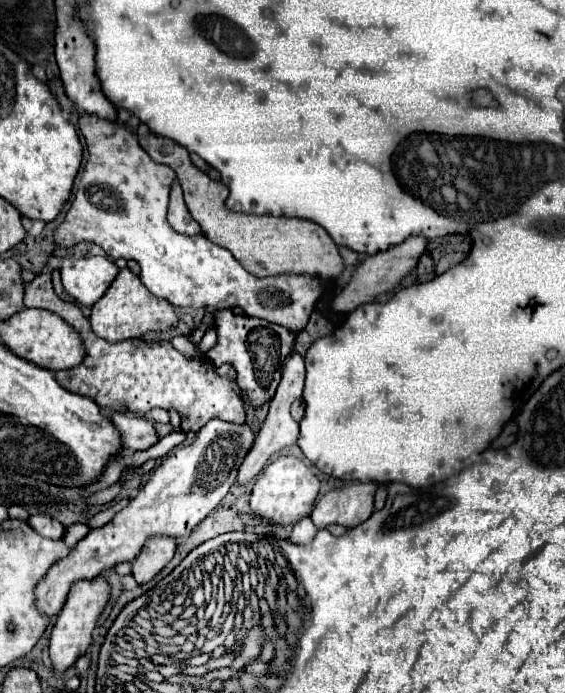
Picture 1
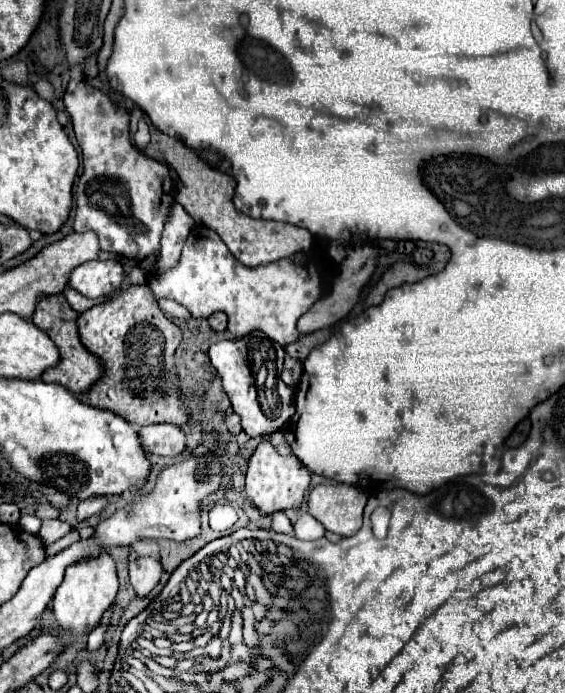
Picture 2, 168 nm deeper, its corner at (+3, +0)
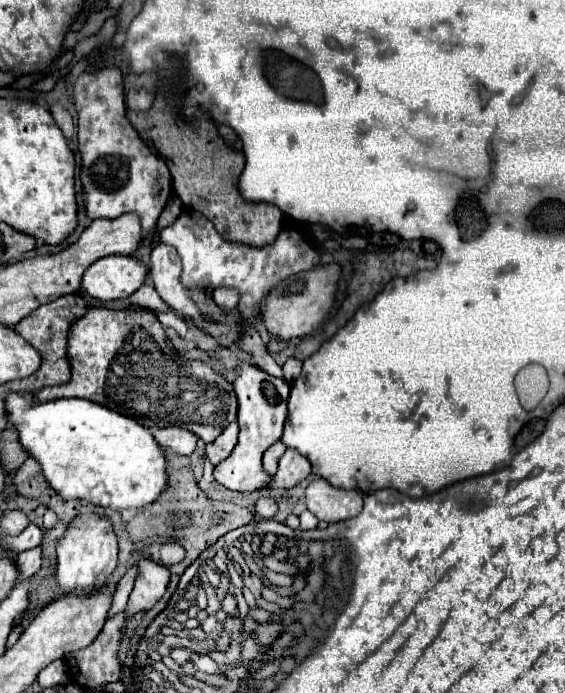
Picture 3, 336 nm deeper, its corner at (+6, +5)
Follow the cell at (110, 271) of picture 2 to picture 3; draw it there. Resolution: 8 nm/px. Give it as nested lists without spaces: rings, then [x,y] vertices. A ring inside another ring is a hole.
[[[105,256],[83,274],[81,286],[99,300],[123,300],[143,286],[149,268],[133,256]]]

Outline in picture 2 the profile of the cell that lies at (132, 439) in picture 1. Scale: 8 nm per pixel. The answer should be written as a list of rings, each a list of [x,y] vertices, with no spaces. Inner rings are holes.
[[[158,423],[158,425],[146,425],[138,429],[138,437],[142,443],[142,449],[146,453],[164,455],[164,457],[176,457],[186,447],[186,437],[180,427]]]

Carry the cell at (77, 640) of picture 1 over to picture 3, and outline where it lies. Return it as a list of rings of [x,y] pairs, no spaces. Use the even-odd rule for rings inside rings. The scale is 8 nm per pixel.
[[[81,512],[77,514],[65,534],[57,540],[57,580],[65,594],[93,590],[103,586],[117,566],[117,536],[105,514]]]

